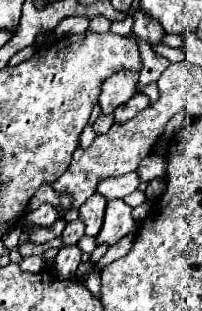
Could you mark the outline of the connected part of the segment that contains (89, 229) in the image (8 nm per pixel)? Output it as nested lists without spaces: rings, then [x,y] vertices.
[[[100,194],[90,196],[82,206],[80,206],[80,220],[86,224],[86,236],[96,236],[102,228],[102,218],[104,218],[104,208],[106,208],[106,198]]]

